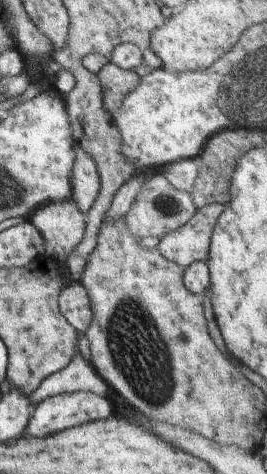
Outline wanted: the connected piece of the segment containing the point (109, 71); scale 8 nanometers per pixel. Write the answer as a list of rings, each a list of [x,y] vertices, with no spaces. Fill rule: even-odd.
[[[112,63],[106,64],[100,74],[102,104],[108,113],[114,114],[122,101],[142,80],[142,76],[134,71],[122,70]]]

